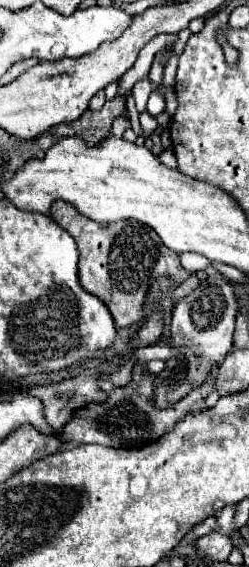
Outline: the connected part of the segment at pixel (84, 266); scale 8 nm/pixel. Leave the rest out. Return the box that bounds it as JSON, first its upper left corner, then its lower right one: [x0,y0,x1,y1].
[49,202,191,328]

